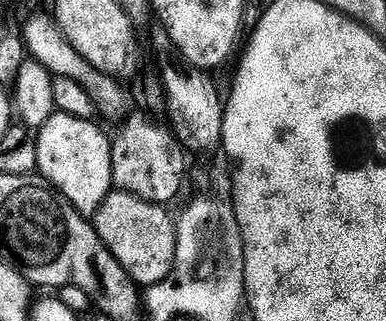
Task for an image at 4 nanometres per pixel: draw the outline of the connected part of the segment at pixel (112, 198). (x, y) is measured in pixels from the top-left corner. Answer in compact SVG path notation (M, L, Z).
M115 189L102 201L102 207L93 215L92 225L98 231L100 240L112 252L112 256L124 268L127 276L139 287L149 288L163 282L174 268L174 257L177 250L176 222L165 205L149 202L127 190Z

